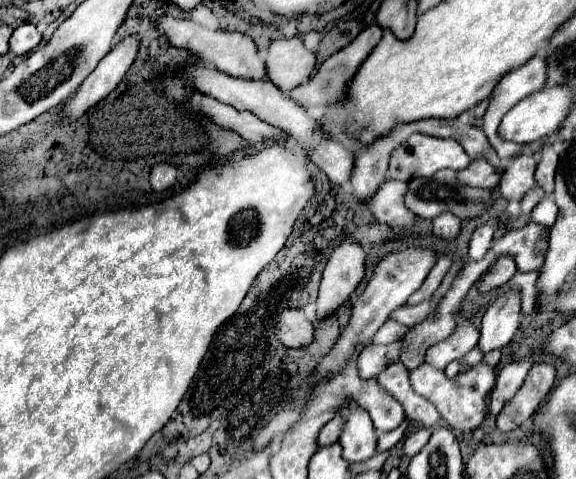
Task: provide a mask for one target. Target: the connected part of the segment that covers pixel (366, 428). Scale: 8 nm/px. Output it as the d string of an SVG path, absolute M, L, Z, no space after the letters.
M352 405L346 413L346 425L340 435L340 445L342 445L342 459L348 463L358 463L366 461L376 453L376 429L372 425L370 415Z

